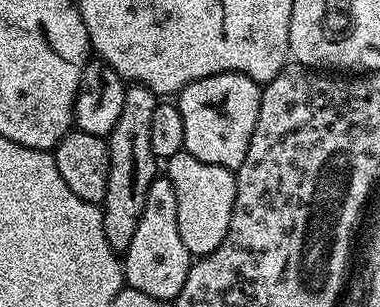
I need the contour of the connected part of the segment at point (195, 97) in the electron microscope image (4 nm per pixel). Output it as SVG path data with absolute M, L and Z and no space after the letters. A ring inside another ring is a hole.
M216 74L195 80L181 89L176 106L183 116L185 151L207 164L219 164L236 172L247 156L247 144L251 144L251 132L255 132L255 120L259 120L259 104L262 87L255 80L242 74Z

